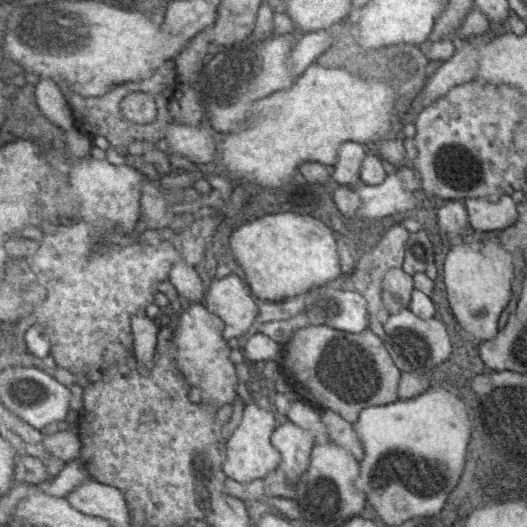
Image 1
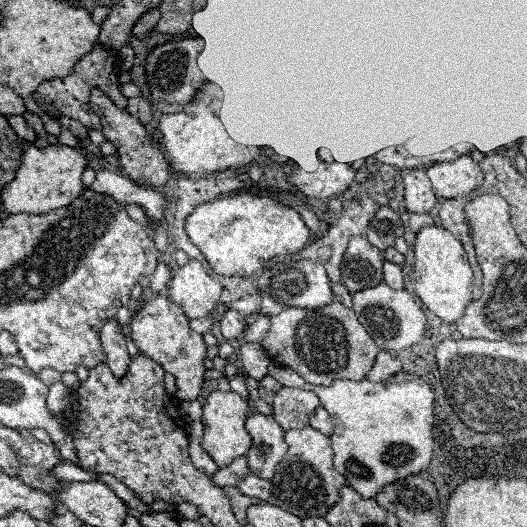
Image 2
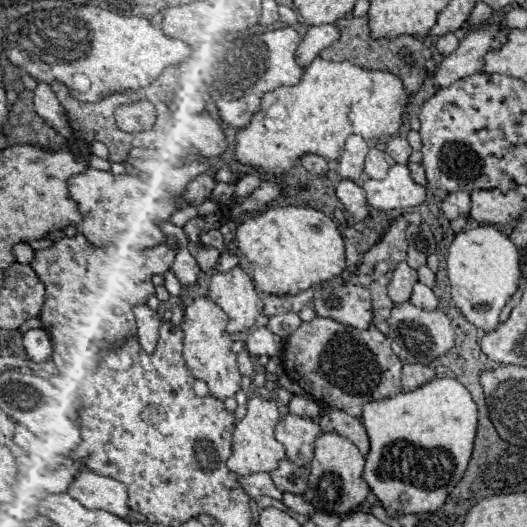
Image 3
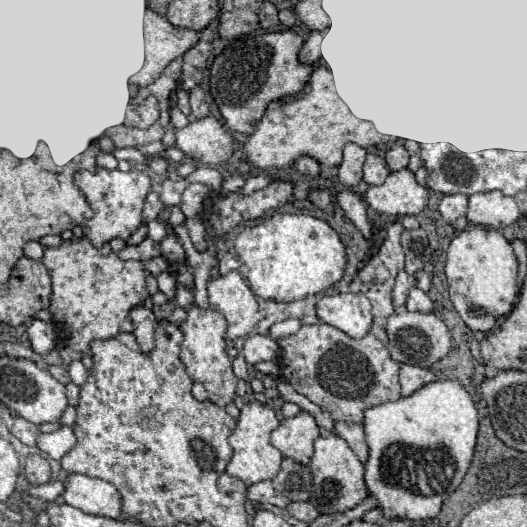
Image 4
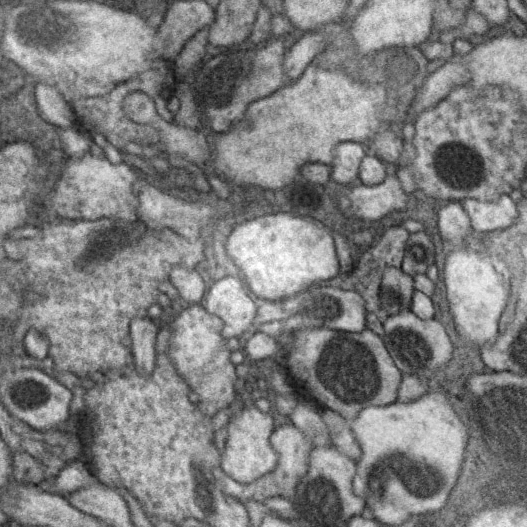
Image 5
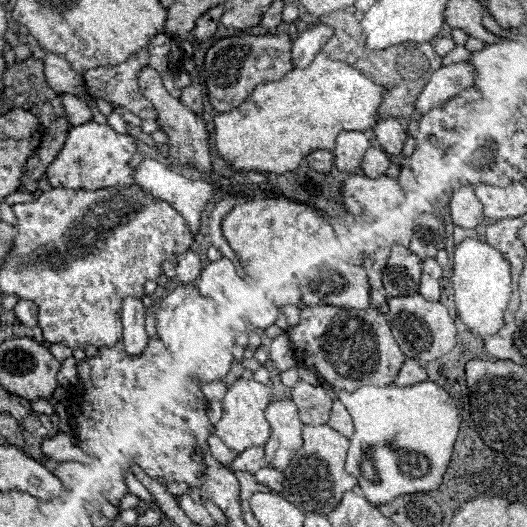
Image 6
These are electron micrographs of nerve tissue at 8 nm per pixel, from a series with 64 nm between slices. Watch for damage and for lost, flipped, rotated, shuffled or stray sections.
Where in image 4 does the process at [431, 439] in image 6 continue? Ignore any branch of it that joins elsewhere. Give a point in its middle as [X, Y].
[419, 448]

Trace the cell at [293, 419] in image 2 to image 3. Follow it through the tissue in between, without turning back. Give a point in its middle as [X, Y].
[307, 408]

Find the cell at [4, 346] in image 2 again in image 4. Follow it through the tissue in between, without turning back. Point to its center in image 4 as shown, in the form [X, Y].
[43, 335]

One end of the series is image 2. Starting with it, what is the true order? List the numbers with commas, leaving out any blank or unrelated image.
2, 6, 5, 1, 3, 4

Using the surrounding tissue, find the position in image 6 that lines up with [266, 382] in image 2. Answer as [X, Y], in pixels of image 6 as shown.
[290, 376]

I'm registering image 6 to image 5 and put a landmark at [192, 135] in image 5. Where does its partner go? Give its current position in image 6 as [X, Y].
[199, 113]

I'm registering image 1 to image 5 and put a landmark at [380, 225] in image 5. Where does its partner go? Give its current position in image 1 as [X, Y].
[380, 225]

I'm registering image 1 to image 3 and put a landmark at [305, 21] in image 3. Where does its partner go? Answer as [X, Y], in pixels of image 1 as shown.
[302, 27]

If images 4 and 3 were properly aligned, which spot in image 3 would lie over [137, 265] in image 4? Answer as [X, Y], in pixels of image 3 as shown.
[136, 257]

